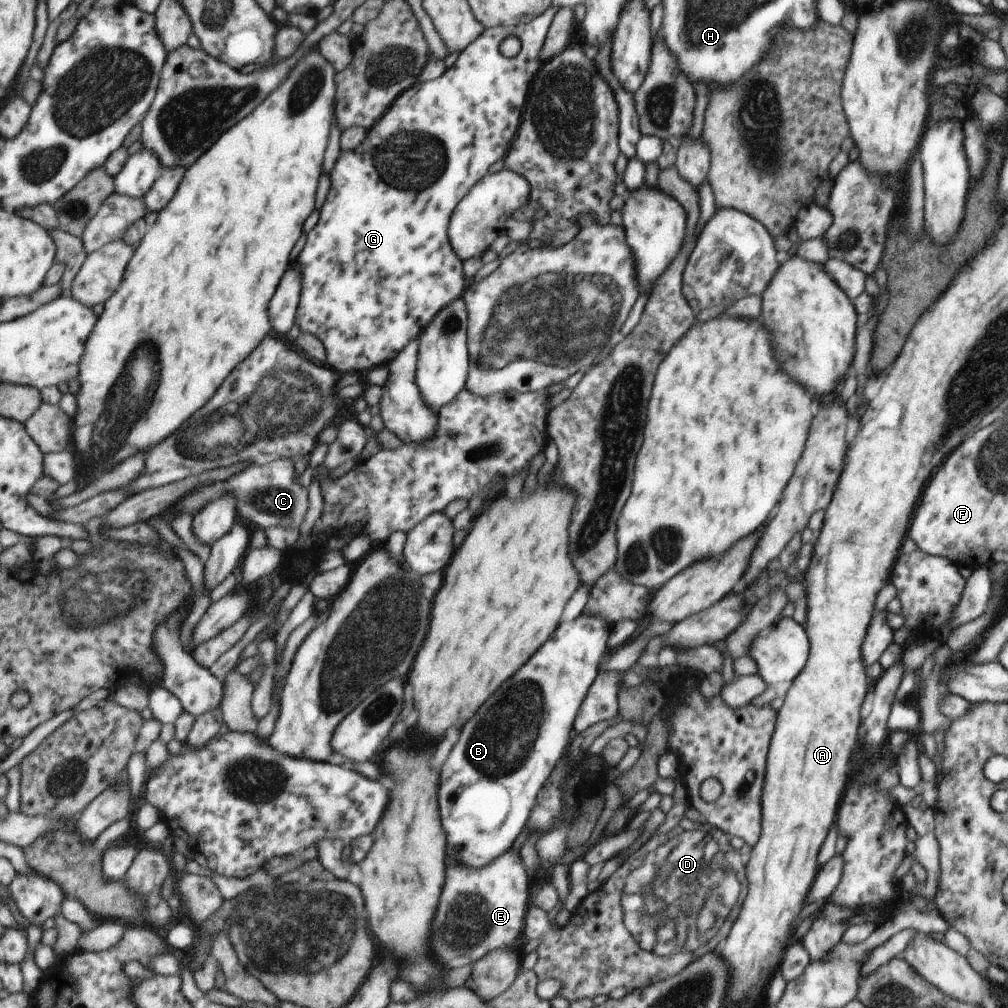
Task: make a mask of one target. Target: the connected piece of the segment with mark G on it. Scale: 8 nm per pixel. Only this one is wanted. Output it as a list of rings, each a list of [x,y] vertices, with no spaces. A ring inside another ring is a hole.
[[[556,6],[547,7],[539,16],[536,16],[529,23],[523,23],[517,27],[488,28],[483,30],[469,46],[463,48],[454,63],[445,68],[443,73],[430,81],[414,84],[409,91],[404,92],[395,102],[394,106],[383,115],[381,120],[375,125],[375,128],[369,132],[367,140],[363,142],[363,146],[359,146],[357,150],[341,151],[339,160],[333,167],[331,172],[331,180],[333,180],[333,188],[329,191],[327,200],[322,206],[320,218],[315,227],[309,232],[307,238],[307,246],[305,250],[299,254],[299,262],[302,266],[303,288],[302,299],[298,308],[296,324],[301,332],[309,333],[317,337],[322,344],[327,346],[325,363],[329,362],[333,368],[337,368],[339,372],[353,372],[359,374],[365,370],[371,370],[378,366],[388,365],[397,355],[415,338],[421,334],[423,326],[430,322],[443,307],[455,299],[461,298],[465,293],[468,280],[465,278],[465,271],[462,268],[462,260],[459,260],[453,250],[451,250],[450,242],[447,242],[447,224],[449,224],[449,216],[453,212],[457,202],[461,200],[469,192],[469,189],[478,180],[481,180],[489,166],[497,160],[504,158],[515,132],[519,124],[519,112],[529,88],[529,82],[533,80],[537,74],[542,60],[539,58],[549,23],[557,10]],[[507,36],[515,36],[520,41],[520,50],[512,58],[504,58],[497,50],[498,44]],[[381,154],[387,158],[383,162],[387,162],[387,166],[379,164],[377,166],[377,158],[381,160]]]

